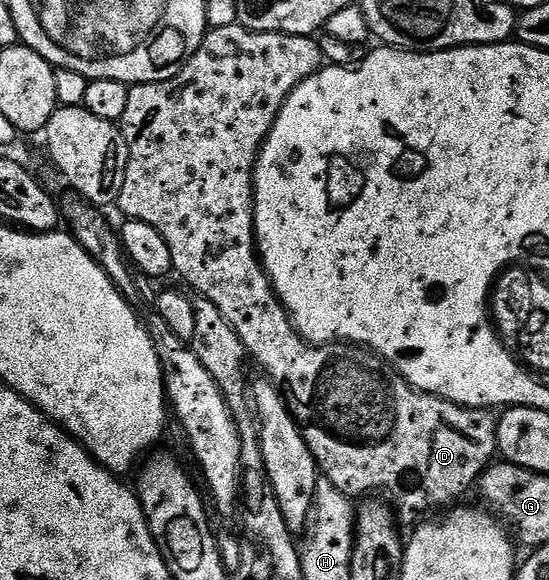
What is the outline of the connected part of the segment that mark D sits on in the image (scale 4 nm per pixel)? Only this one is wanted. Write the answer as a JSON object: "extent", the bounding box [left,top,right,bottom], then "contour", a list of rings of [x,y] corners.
{"extent":[116,23,499,526],"contour":[[[238,23],[222,28],[209,28],[205,34],[205,41],[199,46],[199,50],[195,50],[191,59],[181,67],[178,76],[172,76],[169,80],[154,84],[132,85],[127,98],[127,110],[123,110],[123,118],[119,122],[121,135],[124,136],[125,143],[129,146],[129,161],[123,178],[123,190],[119,194],[116,207],[121,208],[122,217],[142,220],[155,226],[155,230],[159,230],[159,234],[163,234],[163,242],[167,242],[167,246],[171,250],[173,272],[176,275],[181,275],[197,291],[196,295],[200,299],[210,300],[219,310],[219,314],[223,314],[223,318],[227,318],[227,322],[243,342],[246,353],[252,359],[253,356],[257,359],[258,364],[265,370],[264,375],[281,389],[285,399],[289,401],[289,410],[297,419],[303,438],[318,462],[320,475],[328,483],[333,484],[335,490],[339,490],[350,498],[358,498],[357,496],[365,498],[370,494],[384,494],[391,501],[392,507],[399,513],[400,519],[404,523],[406,520],[409,526],[413,526],[422,518],[428,517],[425,515],[432,508],[448,509],[454,503],[452,500],[456,496],[463,495],[472,484],[474,487],[478,483],[481,473],[494,463],[499,452],[497,446],[498,417],[490,409],[461,408],[455,402],[421,392],[418,388],[412,388],[376,352],[364,346],[344,342],[320,346],[308,344],[297,332],[293,321],[289,319],[289,312],[281,304],[281,299],[277,297],[277,291],[273,289],[269,275],[265,272],[265,267],[261,265],[257,251],[257,235],[253,229],[253,169],[257,167],[257,156],[261,153],[261,147],[264,146],[270,130],[273,129],[275,118],[285,105],[285,99],[303,81],[311,78],[323,67],[321,48],[315,41],[313,36],[289,36],[286,32],[253,32]]]}

